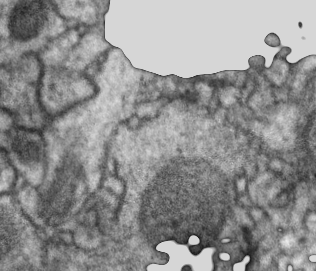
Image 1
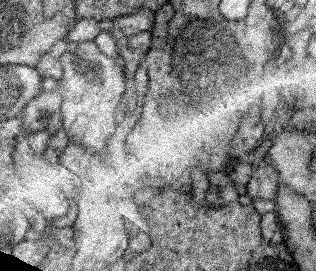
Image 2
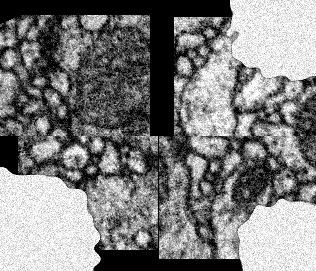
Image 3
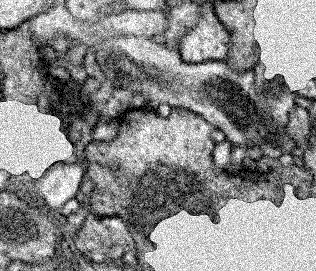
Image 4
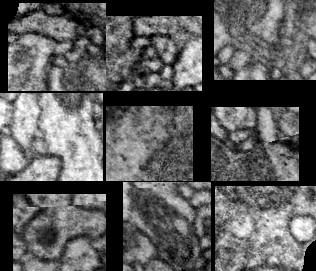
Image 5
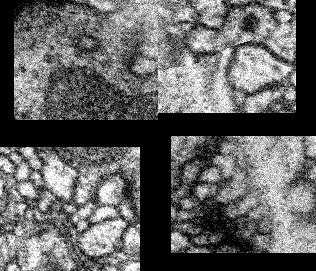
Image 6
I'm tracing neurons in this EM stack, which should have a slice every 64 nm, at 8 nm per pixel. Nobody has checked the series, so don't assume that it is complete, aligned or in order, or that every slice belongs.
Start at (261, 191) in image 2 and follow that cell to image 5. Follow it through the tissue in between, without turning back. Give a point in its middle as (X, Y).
(167, 51)

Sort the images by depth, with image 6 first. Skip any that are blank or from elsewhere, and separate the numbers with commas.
6, 4, 5, 1, 3, 2

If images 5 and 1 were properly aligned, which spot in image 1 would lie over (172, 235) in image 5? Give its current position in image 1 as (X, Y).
(66, 188)

